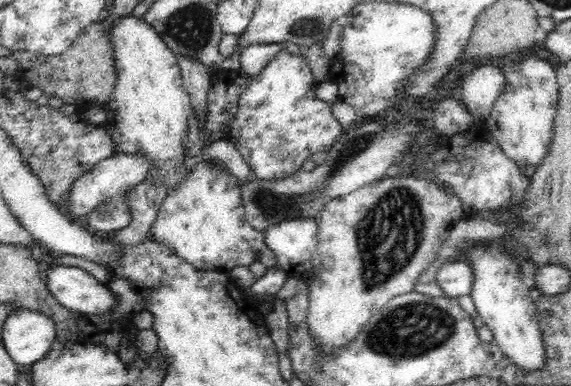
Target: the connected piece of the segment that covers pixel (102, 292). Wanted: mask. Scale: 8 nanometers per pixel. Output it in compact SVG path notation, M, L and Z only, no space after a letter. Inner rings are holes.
M52 265L46 272L47 290L61 306L83 314L102 315L109 312L116 295L84 269L76 266Z

